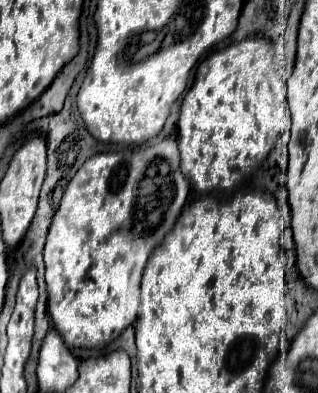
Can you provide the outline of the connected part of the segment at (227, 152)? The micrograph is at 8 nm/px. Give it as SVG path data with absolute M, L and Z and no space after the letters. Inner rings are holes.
M246 38L230 44L228 48L214 52L206 58L196 72L196 80L180 106L178 120L178 144L180 144L180 170L198 192L222 192L230 196L234 188L254 172L254 168L266 160L268 152L284 130L290 128L290 110L286 98L276 98L270 84L270 66L274 58L274 44L268 38Z

